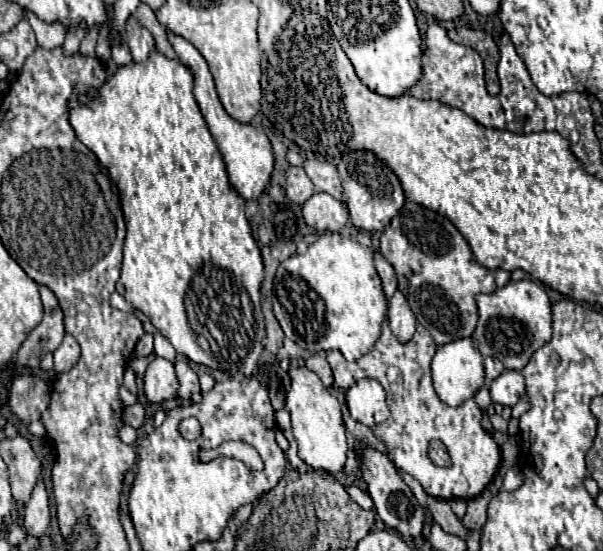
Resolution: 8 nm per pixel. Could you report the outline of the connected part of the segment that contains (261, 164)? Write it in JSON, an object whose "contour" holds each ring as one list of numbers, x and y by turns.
{"contour":[[169,33,169,39,173,43,173,49,175,49,177,57,189,67,189,71,195,77,193,93,195,93,197,105,199,105,199,109,201,109,201,113,203,113,203,117,209,125,209,131,211,131,211,135,213,135,213,139,215,139,215,143,217,143,217,147,223,155,231,187,245,201,257,201,259,195,269,185,269,179,271,179,271,173,273,173,273,151,271,151,271,143,269,143,265,131,261,127,251,125,251,123,235,121,231,115,227,115,227,111,223,109,223,105,221,105,221,101,215,93,213,77,209,73,209,67,207,67,207,61,203,59,203,55,189,41,185,41,183,37,179,37,175,33]]}

